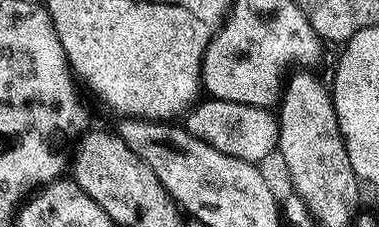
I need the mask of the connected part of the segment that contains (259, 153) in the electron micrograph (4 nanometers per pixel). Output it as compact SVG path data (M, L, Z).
M205 98L187 112L186 130L206 145L247 163L263 164L268 154L277 150L280 142L280 124L269 108L238 105L234 101Z

